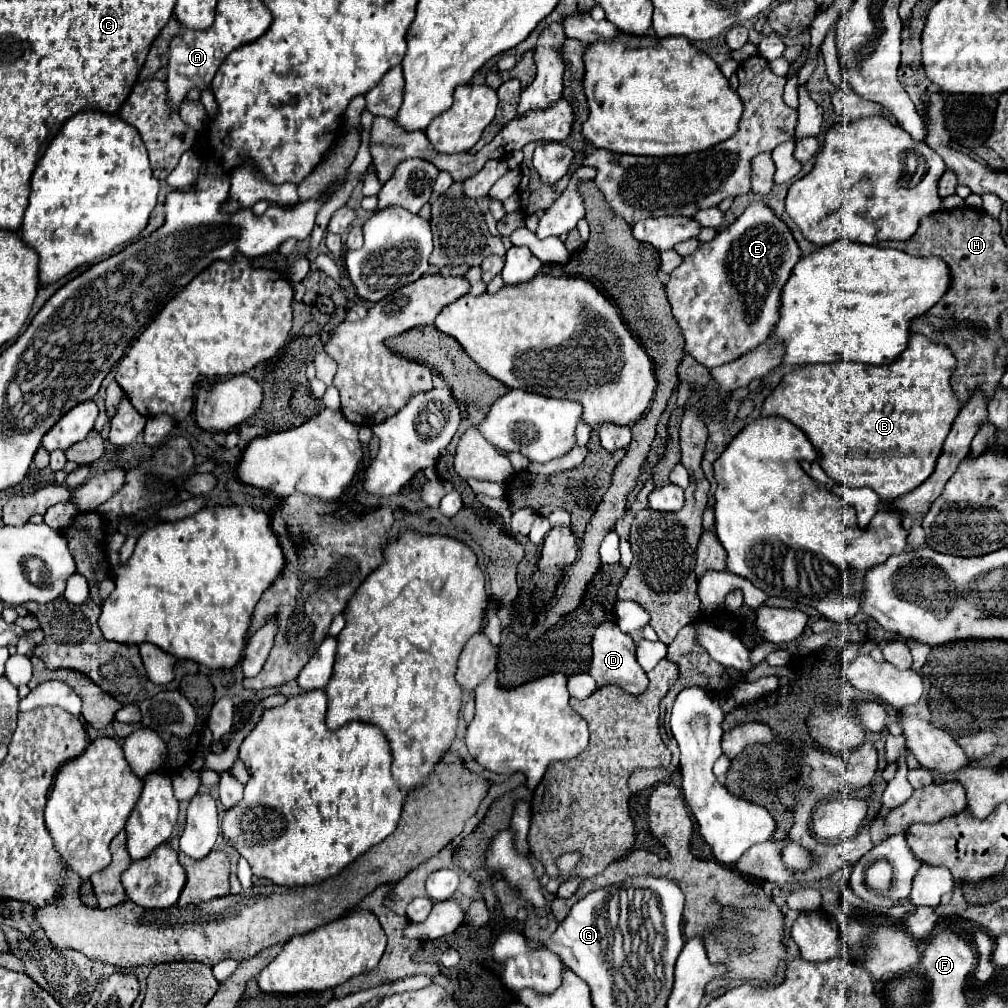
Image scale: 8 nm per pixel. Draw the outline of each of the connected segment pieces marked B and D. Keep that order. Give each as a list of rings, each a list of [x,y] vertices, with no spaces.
[[[913,334],[895,362],[885,368],[869,368],[867,374],[829,374],[829,364],[803,366],[811,368],[809,374],[805,370],[787,374],[763,402],[761,416],[783,416],[801,428],[817,448],[821,468],[839,484],[849,488],[869,486],[883,502],[893,502],[923,484],[935,470],[941,444],[961,410],[961,402],[957,402],[957,394],[951,388],[955,364],[953,352],[947,346]]]
[[[603,622],[595,630],[591,646],[593,646],[593,660],[589,674],[595,678],[599,688],[607,684],[615,684],[621,686],[627,694],[641,694],[647,688],[647,676],[635,658],[635,642],[631,640],[629,634],[621,632],[621,628],[615,622]]]

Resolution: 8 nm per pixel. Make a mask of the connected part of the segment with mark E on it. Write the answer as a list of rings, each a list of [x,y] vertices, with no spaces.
[[[761,202],[751,204],[727,230],[721,230],[711,242],[703,242],[695,254],[685,256],[681,266],[671,272],[671,280],[665,286],[673,314],[685,338],[685,350],[705,368],[715,368],[761,346],[779,320],[781,288],[799,258],[801,252],[789,228]]]

